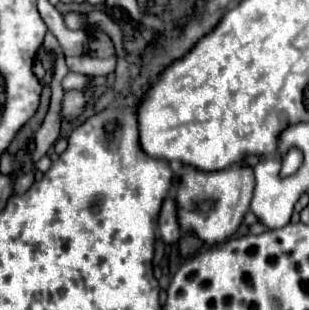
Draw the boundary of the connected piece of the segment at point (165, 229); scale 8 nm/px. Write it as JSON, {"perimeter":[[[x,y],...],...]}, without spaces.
{"perimeter":[[[171,196],[161,206],[157,232],[159,232],[159,238],[163,240],[163,244],[175,244],[181,238],[177,216],[175,216],[175,202],[173,202]]]}

